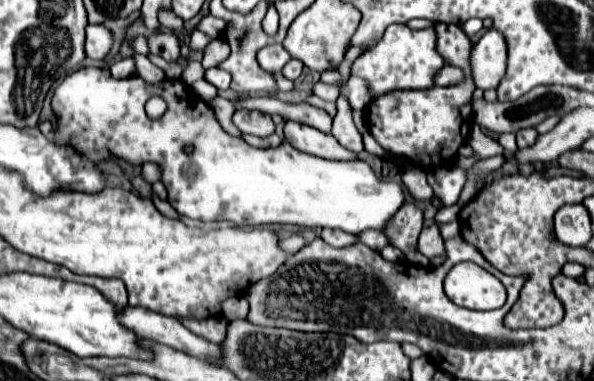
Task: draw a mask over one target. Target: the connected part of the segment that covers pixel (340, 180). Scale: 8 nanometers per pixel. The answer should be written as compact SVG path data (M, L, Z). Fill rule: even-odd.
M81 66L79 70L67 74L63 78L63 82L57 86L57 90L53 92L53 98L51 98L51 108L57 116L57 126L55 130L51 132L51 140L57 144L57 146L71 146L75 152L83 154L87 160L91 160L95 166L99 162L107 162L111 158L117 158L117 160L123 160L131 166L143 166L147 162L153 162L161 168L161 182L165 184L167 188L167 202L181 214L181 216L187 216L191 220L201 220L201 222L233 222L237 226L259 226L259 224L295 224L295 226L303 226L303 228L339 228L339 230L345 230L349 234L357 234L361 230L367 230L367 228L375 228L375 230L383 230L387 220L399 210L399 206L403 206L403 188L395 182L387 182L387 180L379 180L373 170L369 168L369 164L361 162L361 160L349 160L349 162L331 162L331 160L325 160L325 158L317 158L317 156L311 156L311 154L305 154L297 148L293 148L289 142L281 142L277 148L253 148L249 146L243 138L239 136L231 136L227 134L213 108L203 102L199 96L195 96L193 88L187 86L181 78L165 78L161 84L147 84L141 76L131 76L131 78L113 78L109 68L97 68L97 66ZM151 96L161 96L165 102L167 102L167 112L157 118L157 120L151 120L147 114L145 114L145 102L151 98ZM185 146L193 146L193 152L187 154L185 152Z

